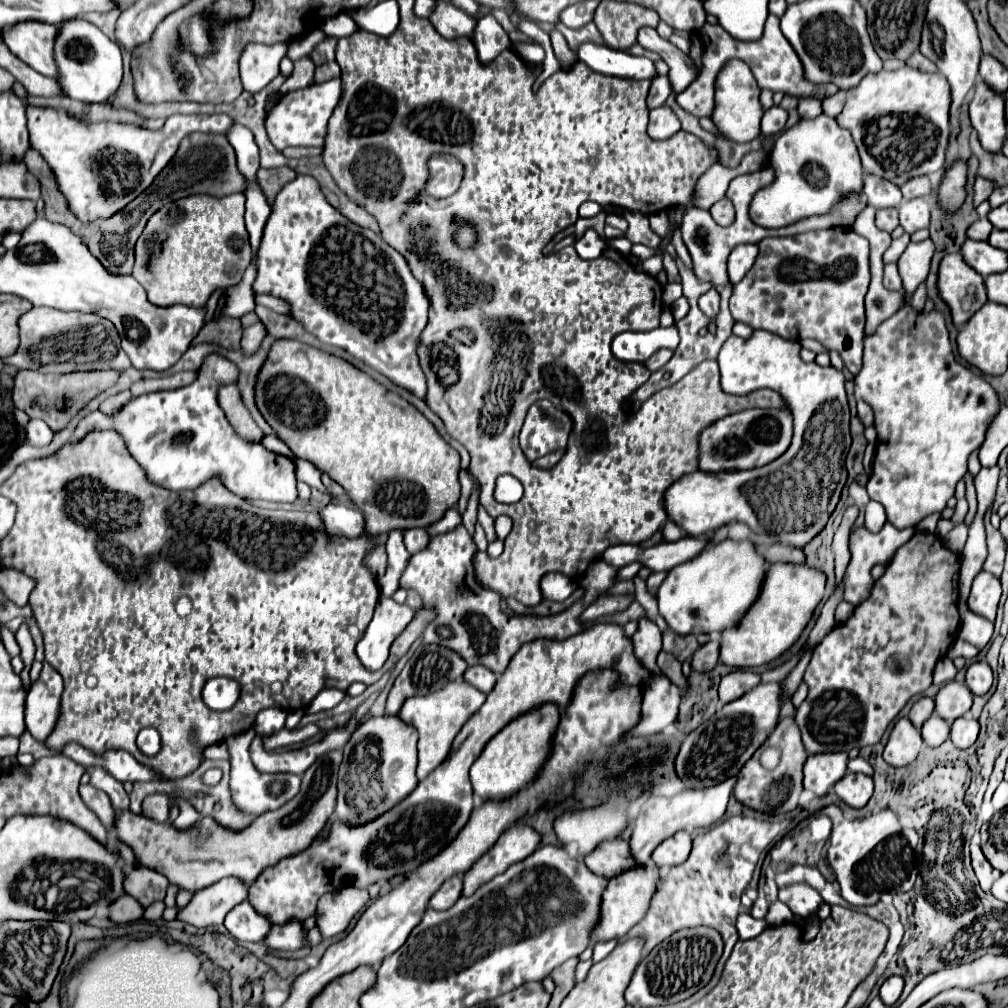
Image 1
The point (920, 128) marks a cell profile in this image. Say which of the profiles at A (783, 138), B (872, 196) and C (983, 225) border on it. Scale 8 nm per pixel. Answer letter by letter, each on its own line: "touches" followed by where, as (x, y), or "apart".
A: touches (853, 141)
B: touches (883, 179)
C: apart

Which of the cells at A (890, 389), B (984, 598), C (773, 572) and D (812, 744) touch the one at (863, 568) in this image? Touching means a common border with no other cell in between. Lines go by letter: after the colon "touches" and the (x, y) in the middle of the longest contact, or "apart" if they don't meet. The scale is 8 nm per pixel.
A: touches (898, 527)
B: apart
C: apart
D: touches (900, 547)

